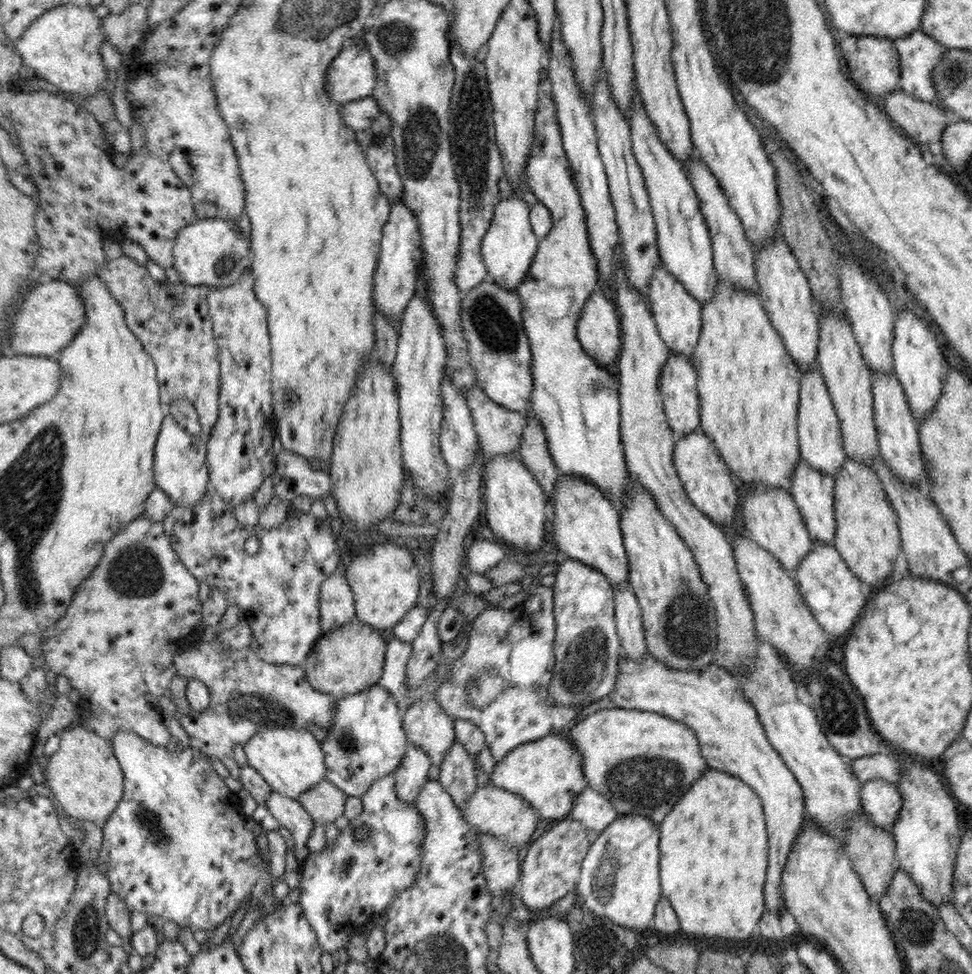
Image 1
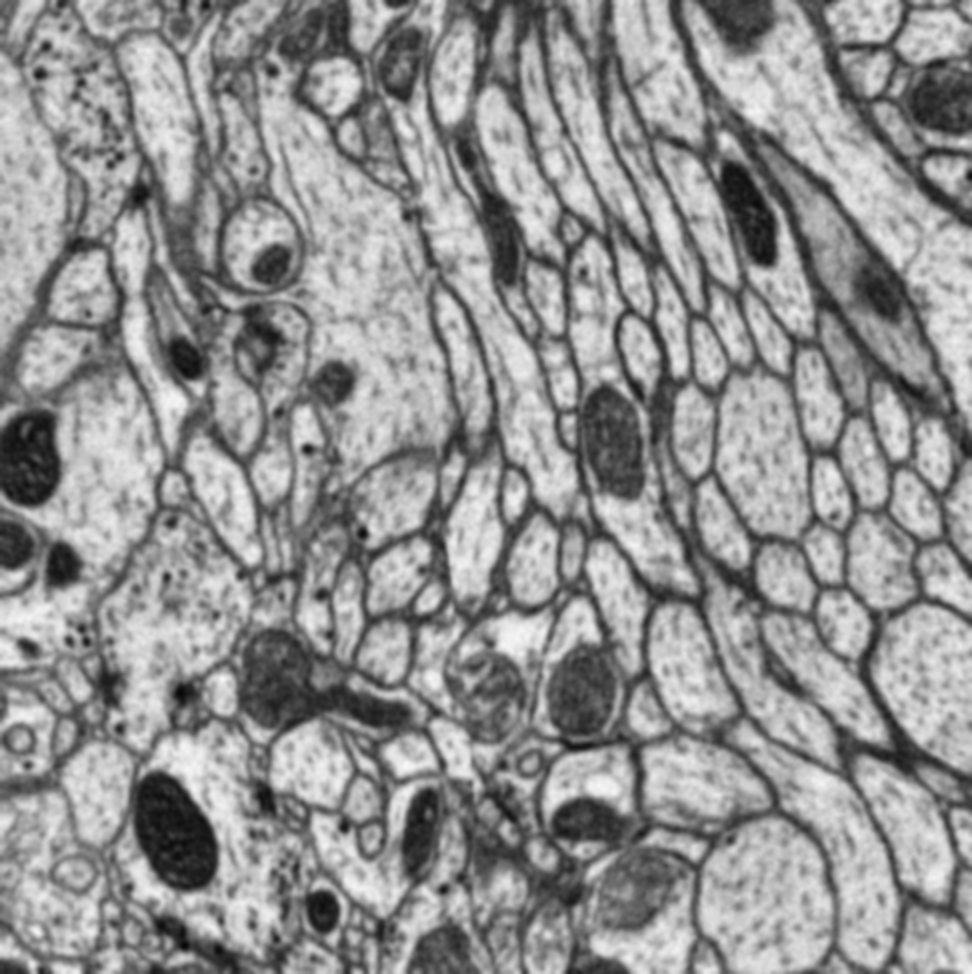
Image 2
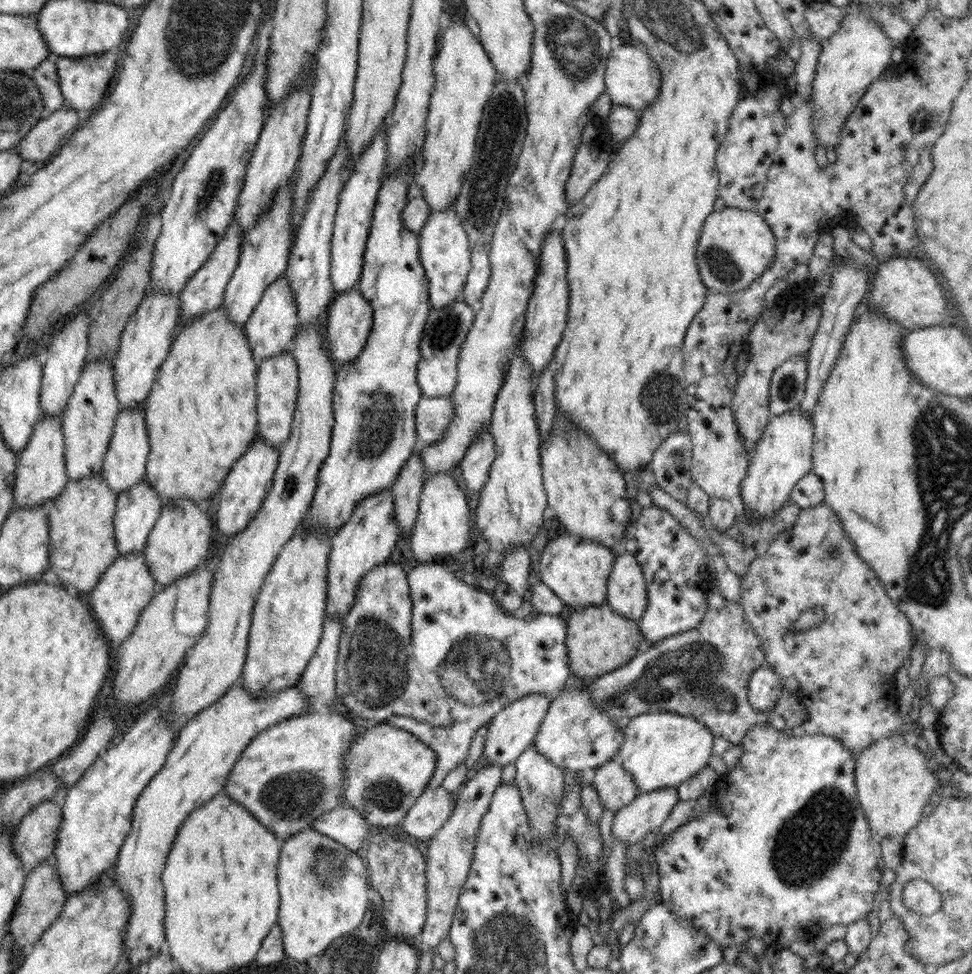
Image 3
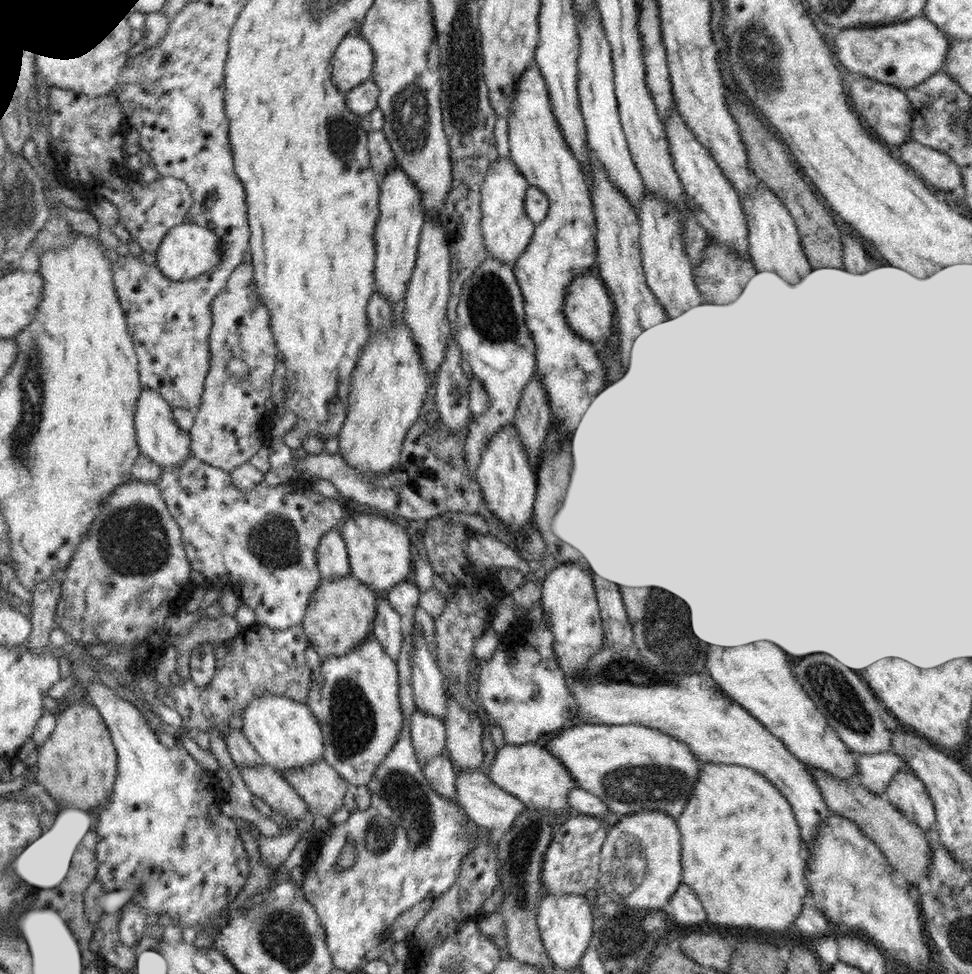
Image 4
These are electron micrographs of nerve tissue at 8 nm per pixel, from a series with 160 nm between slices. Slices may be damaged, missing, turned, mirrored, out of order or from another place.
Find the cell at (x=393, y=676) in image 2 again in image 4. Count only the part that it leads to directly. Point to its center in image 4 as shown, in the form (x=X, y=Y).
(x=339, y=612)

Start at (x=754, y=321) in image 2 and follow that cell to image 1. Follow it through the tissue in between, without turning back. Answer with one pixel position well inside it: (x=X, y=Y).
(x=734, y=260)

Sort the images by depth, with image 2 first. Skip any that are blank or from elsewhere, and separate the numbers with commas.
2, 3, 1, 4

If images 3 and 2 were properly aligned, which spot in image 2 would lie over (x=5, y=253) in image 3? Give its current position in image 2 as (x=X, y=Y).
(x=936, y=267)

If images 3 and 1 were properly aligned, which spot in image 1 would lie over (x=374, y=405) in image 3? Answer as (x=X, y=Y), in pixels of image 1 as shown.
(x=585, y=418)

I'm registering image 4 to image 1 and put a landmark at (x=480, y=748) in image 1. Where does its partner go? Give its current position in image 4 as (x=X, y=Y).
(x=492, y=745)

